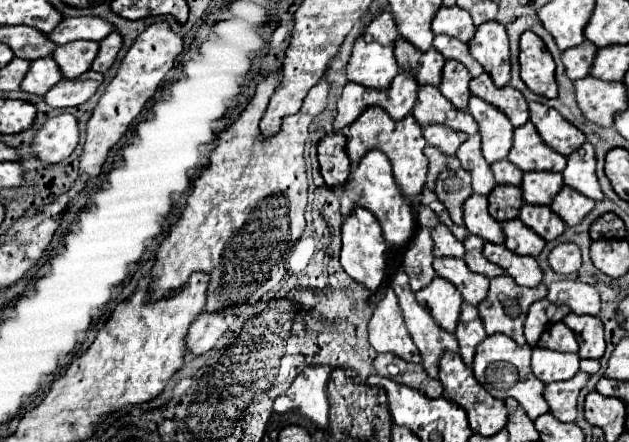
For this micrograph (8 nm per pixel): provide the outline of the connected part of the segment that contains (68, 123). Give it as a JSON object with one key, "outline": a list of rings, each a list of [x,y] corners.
{"outline":[[[61,113],[47,119],[35,133],[31,143],[33,155],[47,165],[55,165],[67,159],[79,143],[77,119],[71,113]]]}

